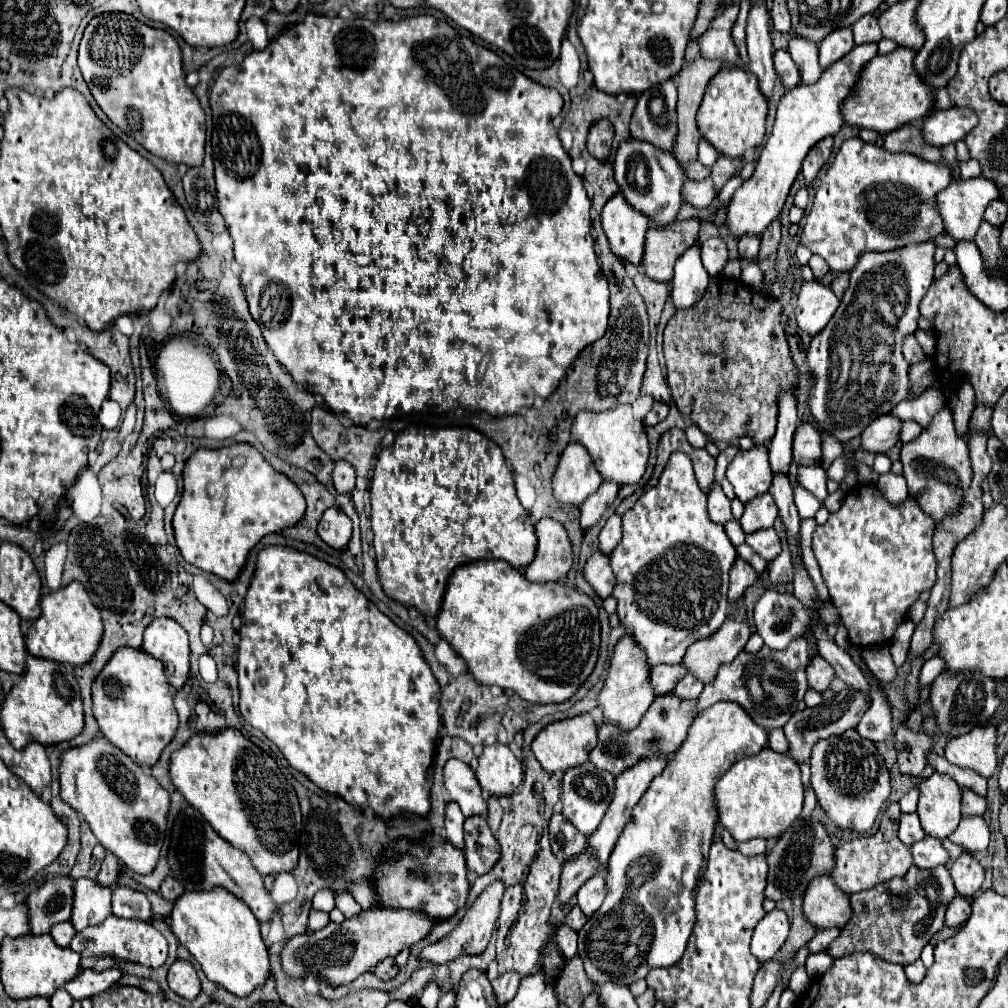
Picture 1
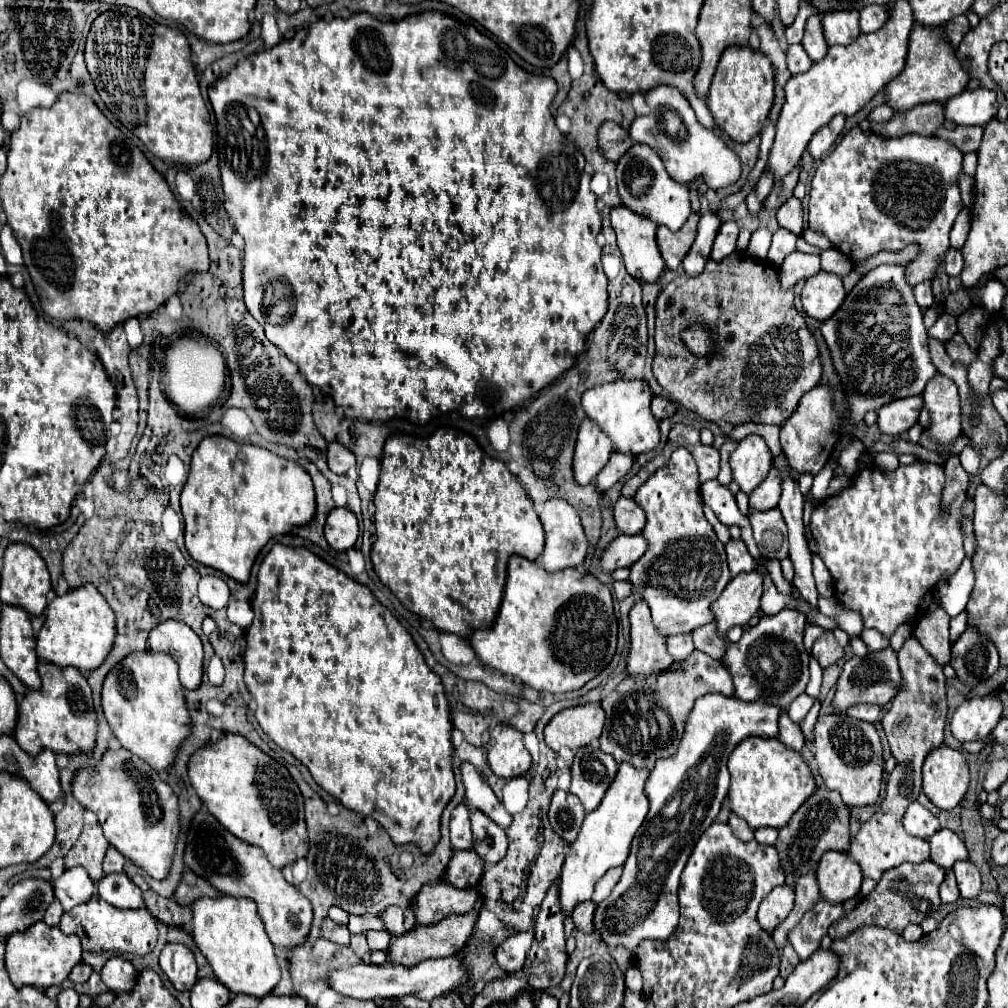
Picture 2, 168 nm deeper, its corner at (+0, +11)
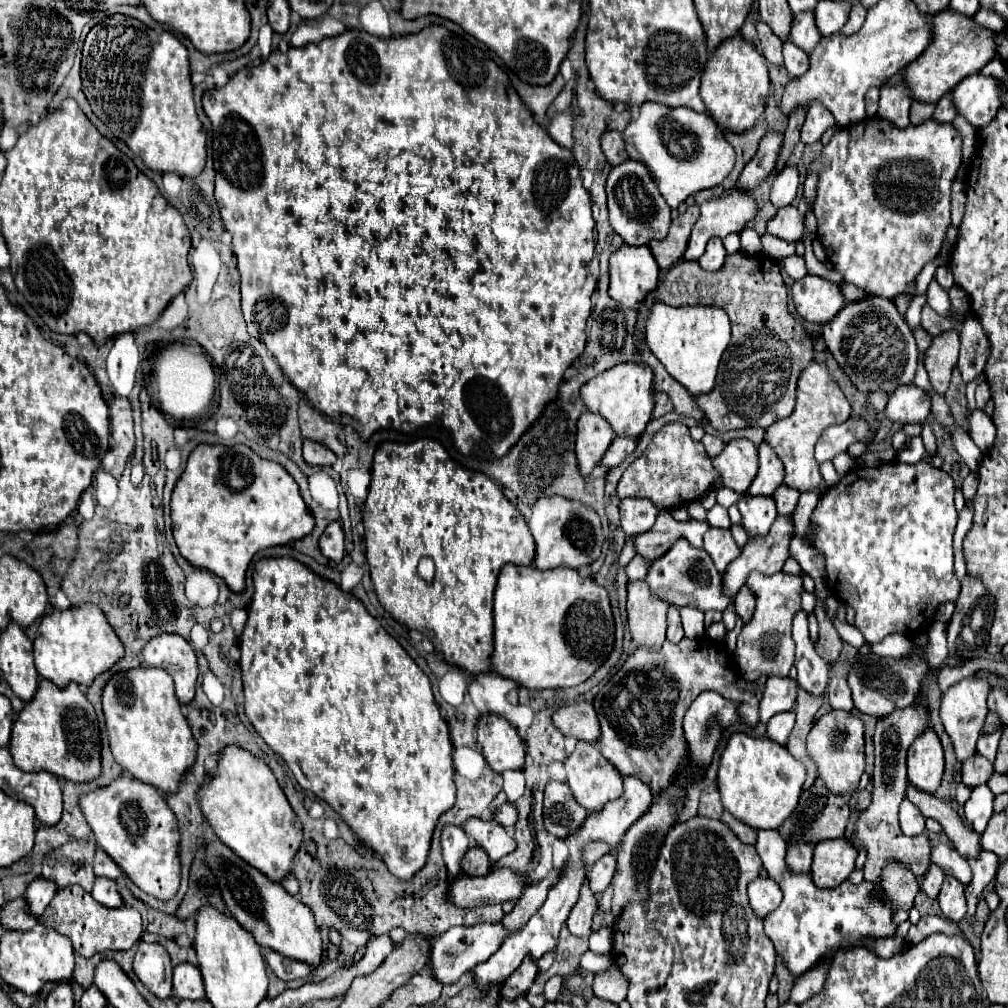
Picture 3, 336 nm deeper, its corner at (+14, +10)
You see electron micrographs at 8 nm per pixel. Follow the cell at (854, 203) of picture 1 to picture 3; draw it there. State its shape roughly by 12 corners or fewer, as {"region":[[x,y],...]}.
{"region":[[935,118],[833,134],[817,238],[893,298],[939,254],[963,138]]}

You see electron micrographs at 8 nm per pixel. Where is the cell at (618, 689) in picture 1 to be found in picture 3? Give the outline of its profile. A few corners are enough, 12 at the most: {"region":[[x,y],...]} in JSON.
{"region":[[645,580],[629,582],[627,618],[637,646],[657,650],[669,604]]}

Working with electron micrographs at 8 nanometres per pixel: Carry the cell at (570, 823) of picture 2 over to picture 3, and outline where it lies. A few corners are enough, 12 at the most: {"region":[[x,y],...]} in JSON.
{"region":[[565,782],[545,788],[543,820],[557,838],[581,828],[587,810]]}

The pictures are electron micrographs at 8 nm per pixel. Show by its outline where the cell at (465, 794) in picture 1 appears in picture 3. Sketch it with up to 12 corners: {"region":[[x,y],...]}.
{"region":[[505,802],[493,818],[505,828],[515,826],[517,808]]}

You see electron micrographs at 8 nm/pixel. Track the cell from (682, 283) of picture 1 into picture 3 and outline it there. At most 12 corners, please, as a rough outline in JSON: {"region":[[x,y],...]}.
{"region":[[741,188],[701,204],[685,260],[701,258],[709,238],[741,232],[755,198]]}

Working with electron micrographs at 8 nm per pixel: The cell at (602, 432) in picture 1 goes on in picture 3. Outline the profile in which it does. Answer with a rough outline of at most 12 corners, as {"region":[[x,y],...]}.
{"region":[[617,364],[581,388],[615,434],[641,436],[653,418],[653,370]]}

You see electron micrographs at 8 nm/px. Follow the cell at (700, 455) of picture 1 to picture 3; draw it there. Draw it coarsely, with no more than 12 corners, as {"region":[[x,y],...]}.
{"region":[[665,424],[617,496],[671,510],[717,480],[701,442]]}

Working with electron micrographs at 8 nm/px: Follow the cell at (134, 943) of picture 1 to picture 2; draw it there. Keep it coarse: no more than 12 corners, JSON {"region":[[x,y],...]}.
{"region":[[99,895],[59,929],[83,951],[147,955],[157,919],[147,909],[117,909]]}

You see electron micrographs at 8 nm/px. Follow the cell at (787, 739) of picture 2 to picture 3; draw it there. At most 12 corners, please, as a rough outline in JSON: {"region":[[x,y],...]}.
{"region":[[795,712],[777,714],[767,722],[767,736],[785,746]]}

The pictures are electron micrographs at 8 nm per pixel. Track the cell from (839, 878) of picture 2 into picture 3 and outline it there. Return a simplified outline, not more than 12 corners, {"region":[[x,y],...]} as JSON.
{"region":[[845,838],[815,846],[811,876],[839,886],[855,870],[857,848]]}

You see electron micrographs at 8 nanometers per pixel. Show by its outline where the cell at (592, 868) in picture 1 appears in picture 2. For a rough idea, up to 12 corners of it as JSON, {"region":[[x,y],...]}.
{"region":[[559,879],[535,919],[523,971],[545,991],[567,965]]}

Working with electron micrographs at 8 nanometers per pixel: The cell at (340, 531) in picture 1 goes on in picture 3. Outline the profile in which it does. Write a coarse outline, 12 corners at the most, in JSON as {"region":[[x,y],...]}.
{"region":[[337,522],[327,526],[319,540],[321,552],[333,562],[345,556],[343,530]]}

